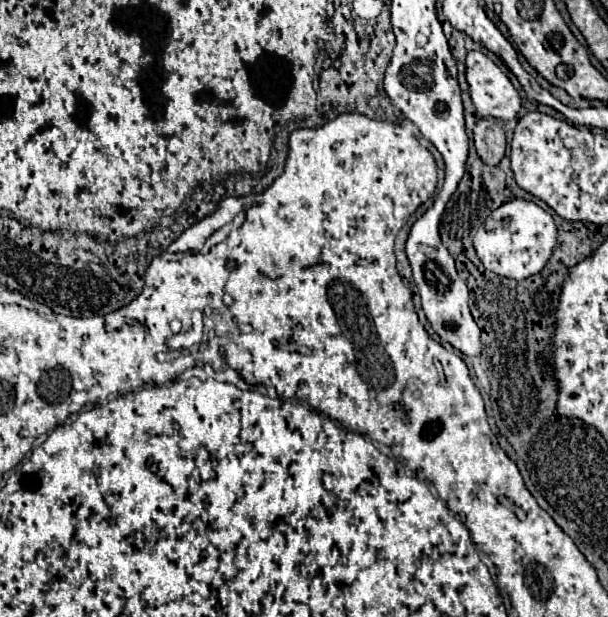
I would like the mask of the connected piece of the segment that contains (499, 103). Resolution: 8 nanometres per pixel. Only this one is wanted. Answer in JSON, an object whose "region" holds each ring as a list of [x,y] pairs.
{"region":[[[467,52],[465,78],[475,110],[483,118],[513,120],[521,110],[521,98],[505,72],[483,52]]]}

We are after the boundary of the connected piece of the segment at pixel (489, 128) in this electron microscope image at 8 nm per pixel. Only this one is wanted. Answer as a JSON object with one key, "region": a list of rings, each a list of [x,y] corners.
{"region":[[[479,120],[473,128],[473,140],[477,154],[485,164],[497,166],[505,156],[505,134],[495,120]]]}

